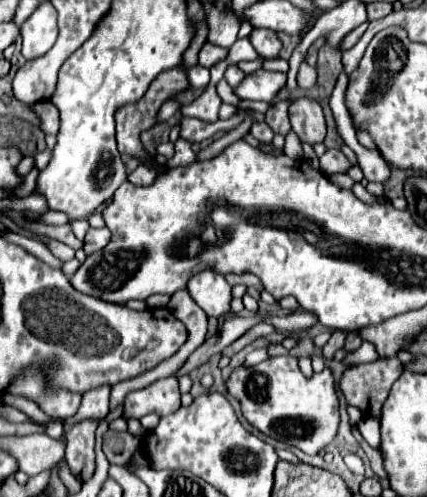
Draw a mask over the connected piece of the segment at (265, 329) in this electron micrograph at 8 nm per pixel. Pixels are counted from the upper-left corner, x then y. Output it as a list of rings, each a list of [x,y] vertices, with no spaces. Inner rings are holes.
[[[257,323],[249,333],[245,333],[245,335],[239,337],[235,343],[231,343],[229,347],[225,347],[225,351],[223,351],[221,355],[225,355],[225,357],[233,357],[233,355],[239,353],[245,345],[253,343],[257,337],[267,337],[267,335],[271,335],[271,333],[273,333],[273,327],[271,327],[271,325],[267,325],[267,323]]]

